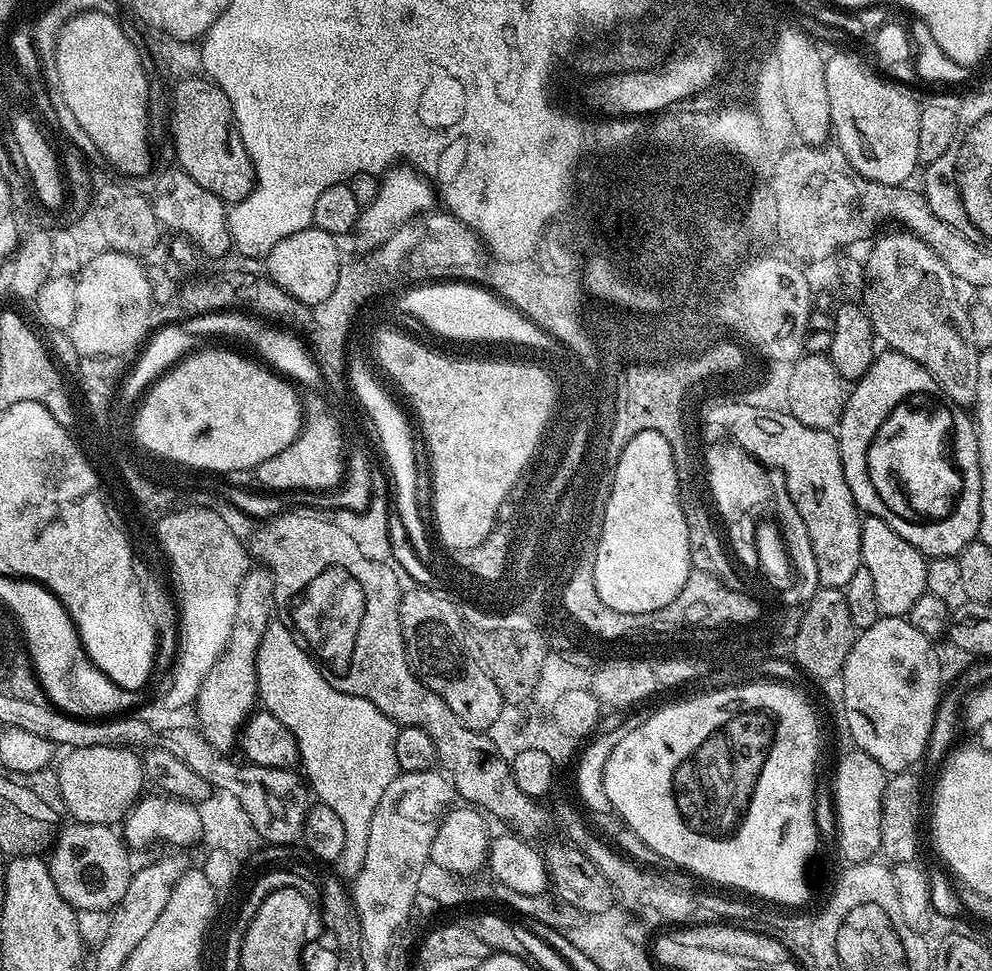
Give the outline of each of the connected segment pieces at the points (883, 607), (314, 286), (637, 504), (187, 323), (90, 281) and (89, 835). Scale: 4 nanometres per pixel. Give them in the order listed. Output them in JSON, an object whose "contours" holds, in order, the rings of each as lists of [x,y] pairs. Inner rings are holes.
{"contours":[[[[865,515],[860,521],[860,559],[862,566],[870,570],[874,581],[874,594],[878,597],[878,610],[881,616],[907,617],[910,606],[918,602],[918,598],[927,592],[926,566],[928,560],[923,552],[919,552],[902,534],[890,530],[882,518]]],[[[315,226],[298,230],[298,234],[282,238],[282,242],[278,242],[278,246],[274,246],[274,250],[268,252],[266,276],[273,285],[288,291],[301,302],[311,306],[320,303],[323,305],[334,294],[334,288],[342,274],[340,244],[341,241],[337,237],[326,234],[326,230],[318,230]]],[[[644,429],[626,442],[613,475],[601,523],[597,557],[594,558],[594,586],[598,590],[598,598],[615,612],[650,614],[654,610],[662,610],[662,606],[670,606],[670,602],[678,598],[693,570],[670,442],[654,429]]],[[[207,310],[189,315],[182,325],[184,330],[195,338],[216,336],[250,346],[257,353],[254,354],[279,375],[291,379],[293,383],[307,391],[321,391],[324,386],[322,372],[315,357],[311,353],[305,354],[300,338],[281,327],[268,325],[259,317],[252,318],[246,314],[249,313],[242,310]]],[[[135,255],[131,259],[125,256],[102,256],[99,260],[89,259],[86,270],[82,270],[82,274],[76,279],[76,325],[72,331],[76,345],[79,345],[79,348],[83,349],[84,352],[120,352],[124,354],[137,341],[144,342],[145,338],[149,335],[146,317],[148,316],[150,297],[148,295],[148,284],[145,283],[146,279],[148,279],[149,269],[146,267],[146,264],[144,266],[141,260],[143,259],[139,255]]],[[[72,822],[57,835],[48,869],[54,878],[54,886],[58,886],[58,894],[62,894],[68,904],[81,913],[100,912],[103,908],[115,908],[122,894],[126,894],[126,886],[130,886],[134,863],[128,855],[130,849],[115,827]]]]}

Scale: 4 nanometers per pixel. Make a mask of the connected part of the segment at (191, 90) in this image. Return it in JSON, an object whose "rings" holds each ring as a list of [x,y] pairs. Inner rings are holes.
{"rings":[[[203,75],[185,76],[188,77],[178,81],[176,89],[172,92],[172,140],[176,143],[175,163],[203,189],[212,191],[225,205],[231,206],[244,200],[252,192],[252,185],[256,182],[252,159],[249,158],[240,132],[236,129],[236,117],[232,114],[230,98],[226,98],[219,86]]]}

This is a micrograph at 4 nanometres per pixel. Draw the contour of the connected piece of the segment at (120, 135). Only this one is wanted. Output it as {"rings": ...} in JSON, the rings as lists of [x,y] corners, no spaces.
{"rings":[[[79,12],[76,16],[70,18],[61,27],[61,32],[58,34],[56,46],[56,78],[55,83],[60,84],[60,92],[58,92],[59,99],[64,101],[64,104],[70,108],[70,111],[75,118],[78,126],[82,130],[86,130],[92,142],[98,146],[105,161],[113,164],[120,172],[125,172],[125,177],[134,178],[130,176],[144,176],[148,172],[148,167],[152,164],[152,156],[144,149],[144,143],[148,140],[148,80],[150,80],[149,73],[144,71],[143,64],[140,61],[142,55],[141,49],[136,49],[136,44],[130,37],[124,33],[124,28],[118,22],[119,19],[115,15],[108,15],[105,12]]]}

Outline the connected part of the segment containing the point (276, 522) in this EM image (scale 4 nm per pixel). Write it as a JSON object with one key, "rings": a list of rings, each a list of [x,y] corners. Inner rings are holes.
{"rings":[[[292,510],[289,516],[280,514],[269,519],[264,529],[257,534],[256,540],[260,543],[260,556],[263,563],[272,572],[276,585],[274,586],[274,601],[282,601],[287,595],[292,595],[296,588],[316,572],[324,568],[328,561],[348,562],[354,564],[361,561],[356,547],[353,547],[348,535],[341,535],[336,528],[329,527],[313,518],[304,517],[299,510]]]}

